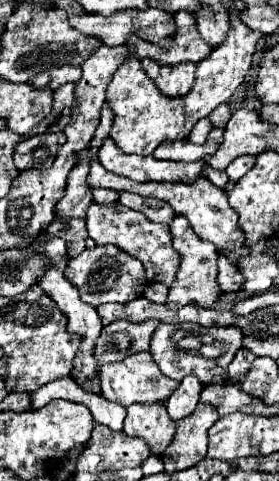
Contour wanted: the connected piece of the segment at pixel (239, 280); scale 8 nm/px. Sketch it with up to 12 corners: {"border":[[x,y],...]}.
{"border":[[219,258],[219,286],[225,294],[243,288],[243,276]]}

